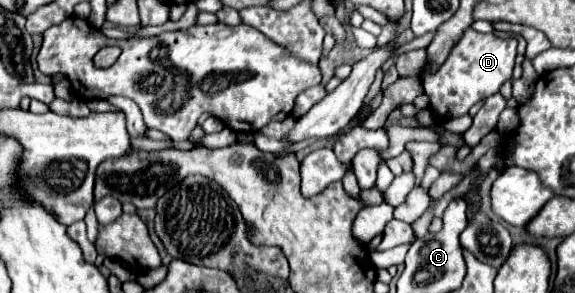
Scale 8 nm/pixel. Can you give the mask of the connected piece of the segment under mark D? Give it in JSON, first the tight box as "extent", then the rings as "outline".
{"extent":[422,26,516,118],"outline":[[[470,26],[468,30],[464,30],[464,36],[458,38],[456,46],[450,50],[446,62],[440,64],[438,70],[426,70],[426,74],[422,76],[424,94],[428,94],[430,98],[430,110],[438,118],[456,118],[468,114],[468,110],[476,102],[496,94],[500,86],[512,78],[514,58],[516,58],[514,38],[482,34]]]}

